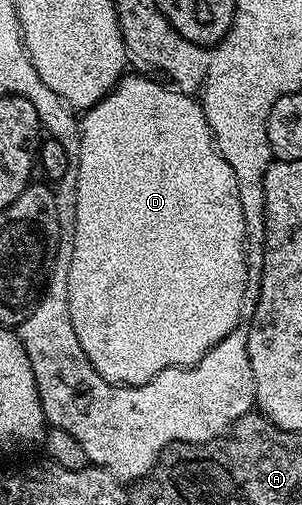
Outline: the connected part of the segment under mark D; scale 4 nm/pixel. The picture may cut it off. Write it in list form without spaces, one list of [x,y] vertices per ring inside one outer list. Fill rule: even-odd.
[[[126,75],[118,80],[112,91],[106,93],[79,120],[81,149],[79,150],[79,178],[77,179],[77,205],[75,206],[75,234],[69,256],[69,273],[67,274],[67,302],[71,314],[71,326],[75,330],[75,338],[79,338],[79,346],[83,346],[83,354],[87,354],[91,366],[95,366],[98,370],[106,370],[105,368],[149,368],[148,375],[155,377],[168,368],[187,368],[198,364],[218,342],[227,338],[227,334],[231,334],[242,323],[241,311],[245,308],[245,287],[250,287],[251,281],[249,279],[249,263],[245,261],[245,219],[243,218],[243,202],[239,202],[239,182],[235,178],[235,170],[231,170],[231,166],[227,166],[223,154],[218,150],[217,142],[213,138],[213,132],[209,129],[209,123],[200,104],[186,92],[173,86],[168,87],[164,88],[163,85],[156,84],[155,81],[148,80],[145,76]]]

